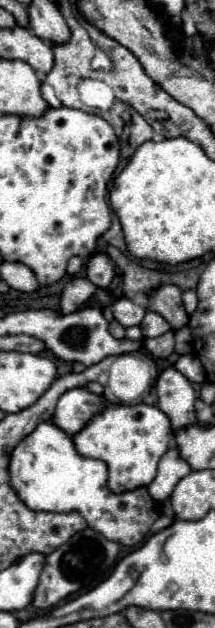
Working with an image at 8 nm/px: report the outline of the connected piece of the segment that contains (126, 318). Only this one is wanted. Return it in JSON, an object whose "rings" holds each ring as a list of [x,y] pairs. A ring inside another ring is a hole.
{"rings":[[[127,297],[119,299],[117,303],[113,303],[113,305],[111,305],[111,309],[113,309],[115,319],[117,319],[123,327],[139,325],[139,323],[141,323],[141,319],[145,317],[145,309],[143,309],[143,307],[139,307],[139,305],[135,305],[135,303],[133,303],[131,299],[127,299]]]}

